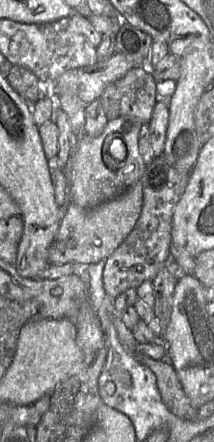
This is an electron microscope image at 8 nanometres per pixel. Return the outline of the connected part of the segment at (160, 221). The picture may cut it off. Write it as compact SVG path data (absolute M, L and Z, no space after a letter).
M162 155L155 156L146 165L140 178L140 214L124 240L106 258L102 272L104 290L110 298L116 298L128 289L136 289L143 281L152 281L159 270L166 266L172 242L173 211L186 189L188 180L189 173L179 171Z

